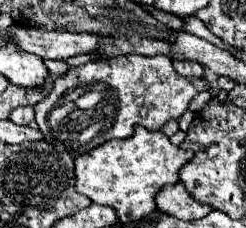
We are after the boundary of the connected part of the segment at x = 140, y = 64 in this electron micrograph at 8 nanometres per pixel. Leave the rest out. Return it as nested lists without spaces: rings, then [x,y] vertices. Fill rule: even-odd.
[[[123,55],[113,59],[97,59],[89,61],[85,65],[69,69],[63,77],[59,77],[53,85],[53,91],[35,105],[35,121],[45,135],[45,141],[53,143],[57,149],[81,155],[97,145],[111,141],[111,139],[127,139],[133,135],[135,125],[143,125],[149,131],[157,131],[163,127],[165,121],[173,117],[181,117],[181,113],[189,107],[189,101],[199,93],[209,89],[209,83],[205,79],[197,77],[177,77],[177,71],[173,69],[173,61],[165,55]],[[147,111],[143,117],[141,113]]]

